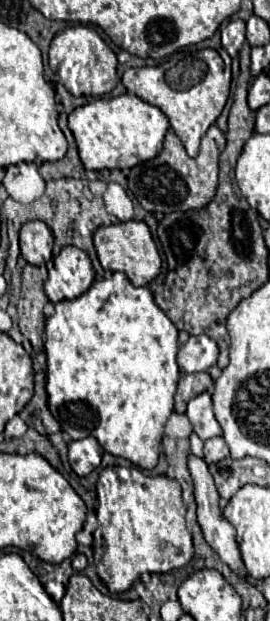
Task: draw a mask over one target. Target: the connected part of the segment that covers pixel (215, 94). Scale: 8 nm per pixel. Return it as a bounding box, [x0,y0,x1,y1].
[123,48,231,158]

